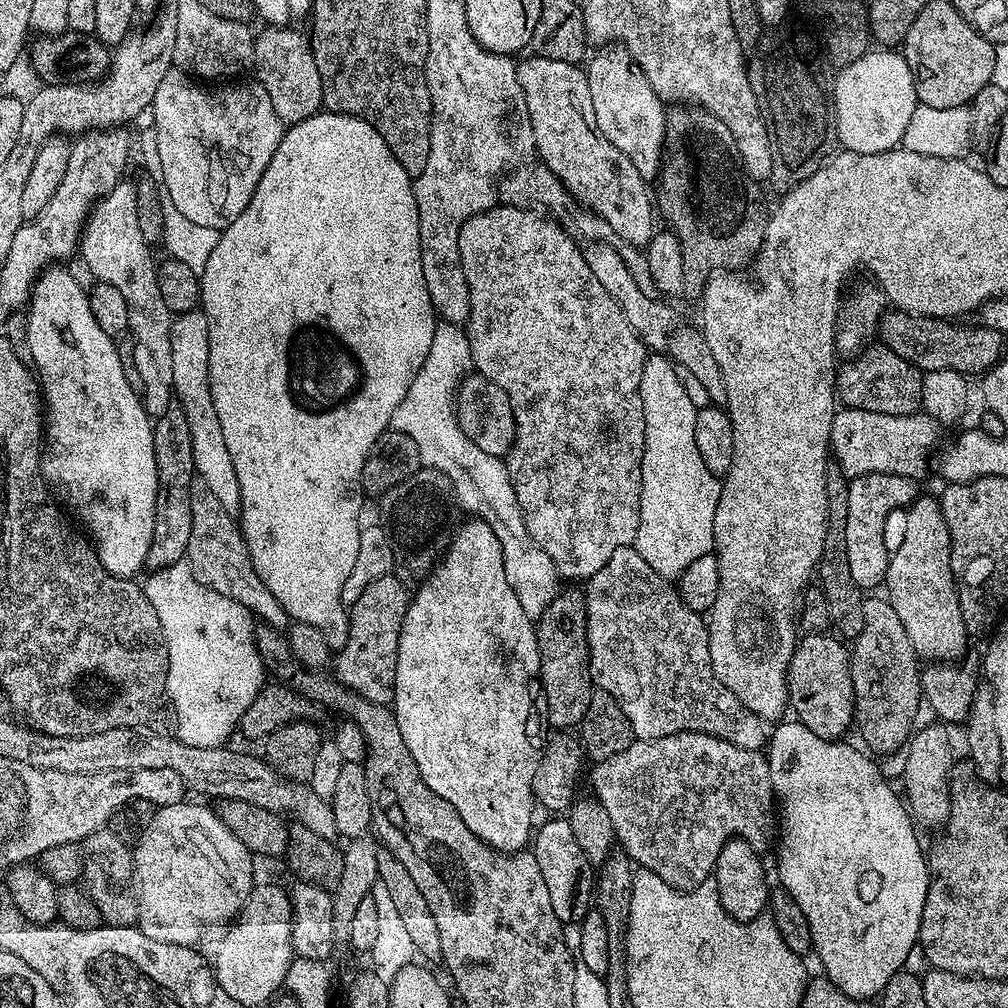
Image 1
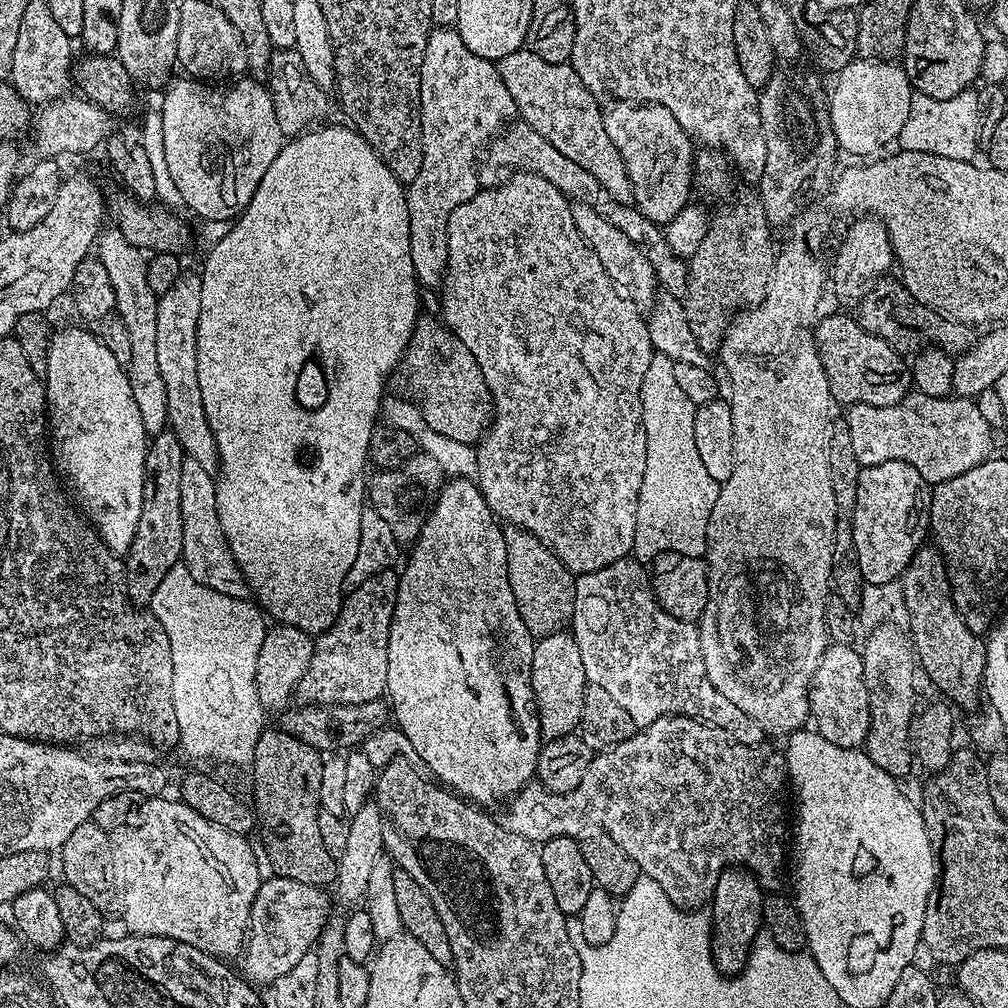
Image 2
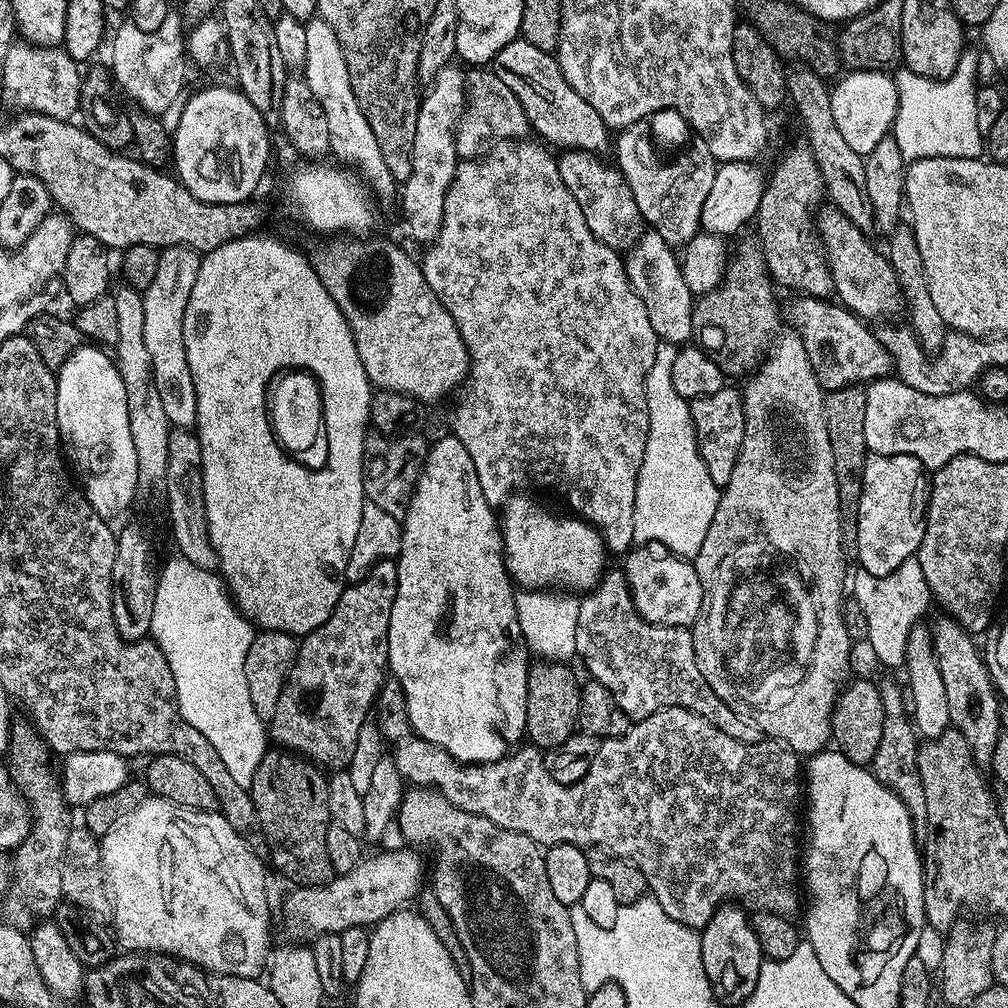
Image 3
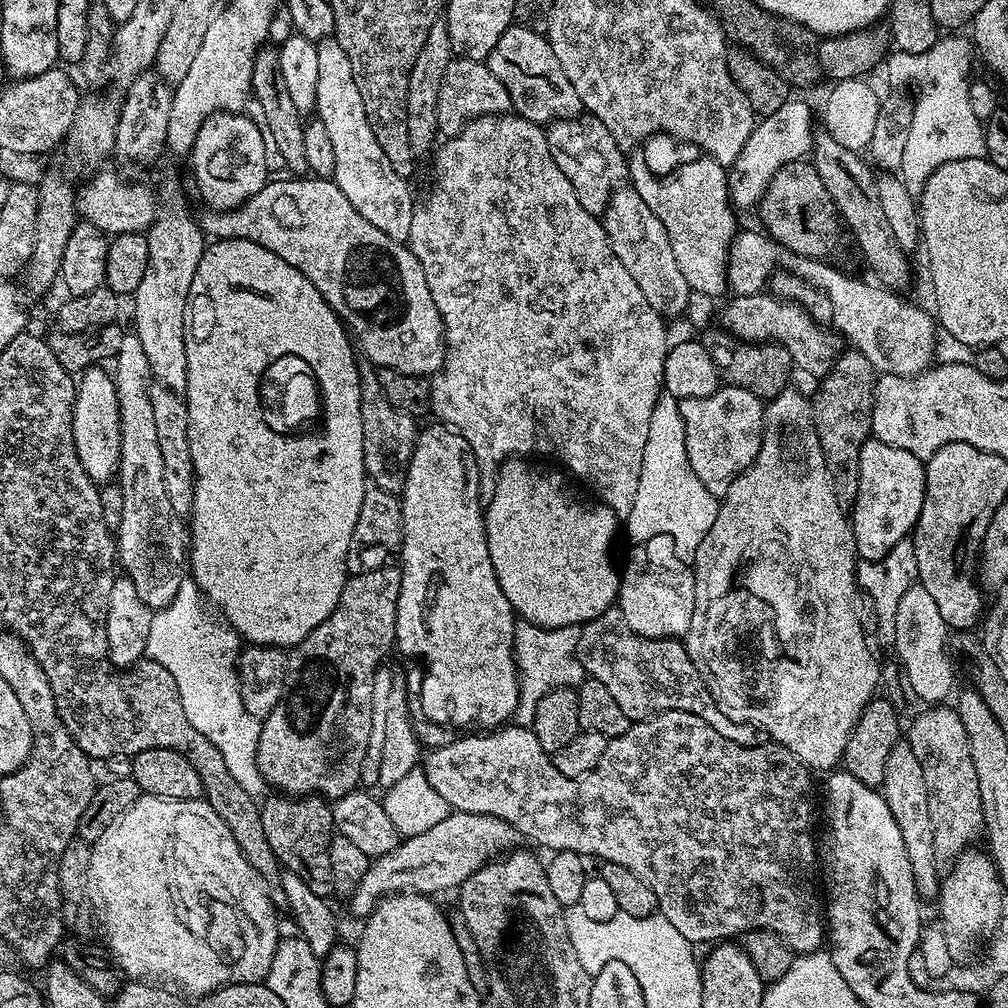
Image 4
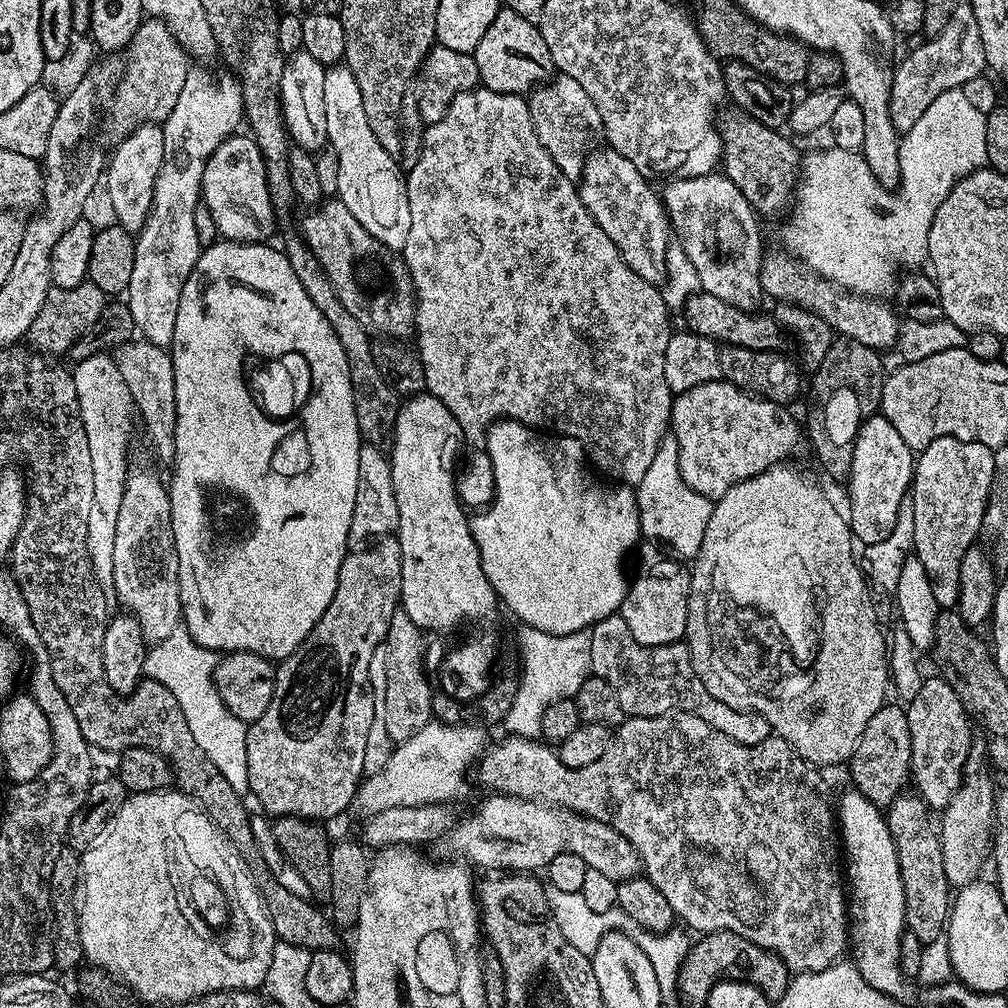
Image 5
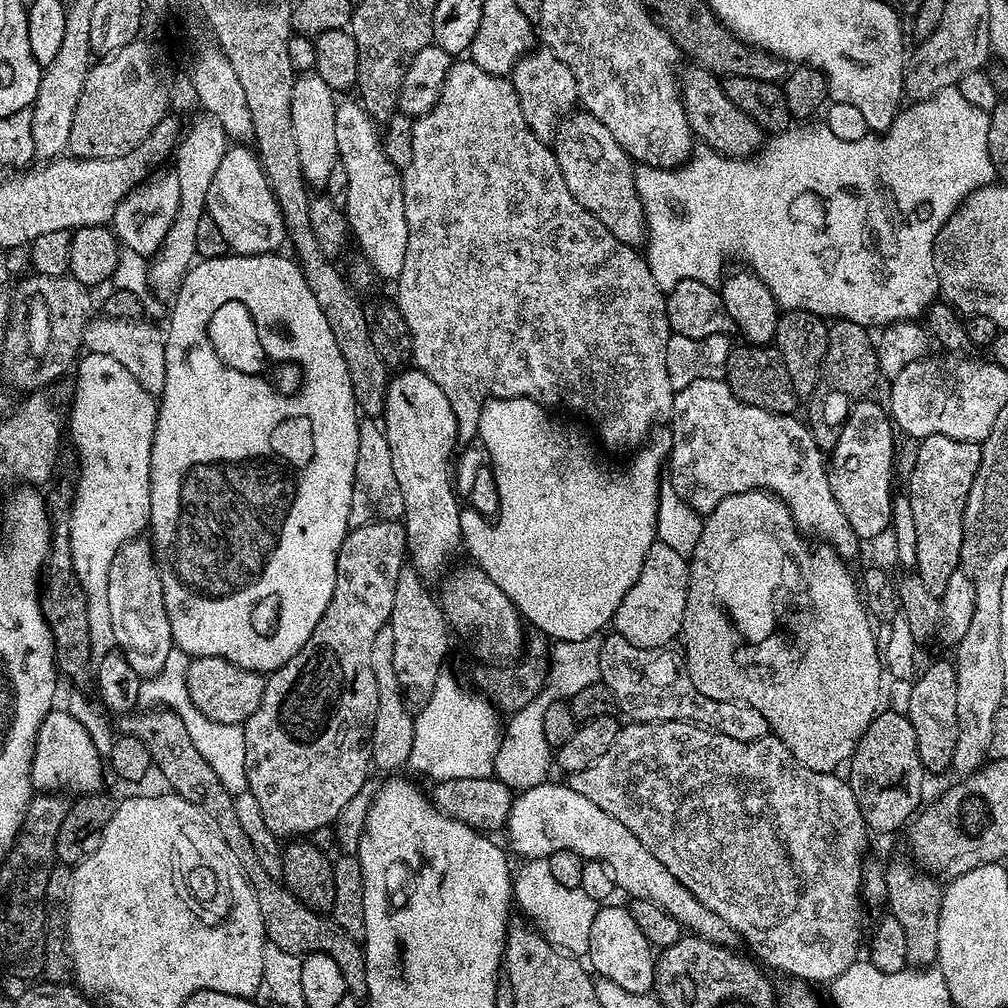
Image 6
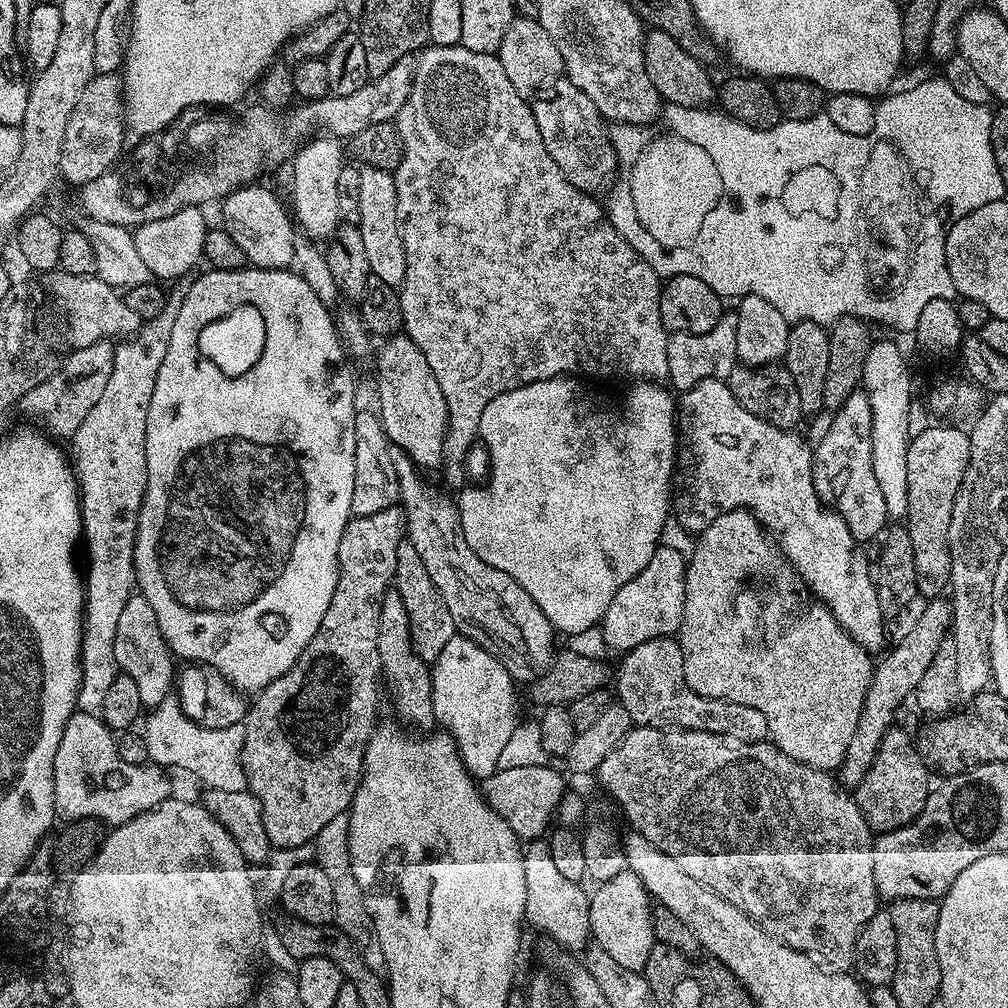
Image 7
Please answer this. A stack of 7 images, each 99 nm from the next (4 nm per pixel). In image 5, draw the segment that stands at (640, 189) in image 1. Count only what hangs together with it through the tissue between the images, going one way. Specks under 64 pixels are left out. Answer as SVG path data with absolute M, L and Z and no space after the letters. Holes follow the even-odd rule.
M501 7L494 22L490 22L490 30L486 30L482 42L478 42L474 55L480 84L502 94L531 93L537 86L553 79L556 72L556 63L550 58L546 38L542 38L539 27L506 7Z

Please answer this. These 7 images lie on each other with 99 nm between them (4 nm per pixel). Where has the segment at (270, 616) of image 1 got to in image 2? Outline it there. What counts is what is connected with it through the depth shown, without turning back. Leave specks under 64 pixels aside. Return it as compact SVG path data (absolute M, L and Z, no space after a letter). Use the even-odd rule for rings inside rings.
M184 459L179 490L182 493L182 554L181 561L190 570L194 582L206 586L210 590L218 590L218 594L226 594L230 598L247 600L250 589L230 546L226 542L226 534L222 534L222 522L218 522L218 500L216 498L216 482L213 473L207 472L198 462Z

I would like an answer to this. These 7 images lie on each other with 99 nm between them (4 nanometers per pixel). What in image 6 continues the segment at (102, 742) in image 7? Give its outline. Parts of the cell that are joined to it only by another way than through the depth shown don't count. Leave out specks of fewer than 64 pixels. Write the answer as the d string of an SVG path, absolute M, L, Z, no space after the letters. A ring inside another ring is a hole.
M53 708L44 716L36 736L35 754L32 756L31 780L37 791L54 792L59 785L74 794L92 794L102 784L104 758L99 745L93 742L89 732L70 715L66 708Z

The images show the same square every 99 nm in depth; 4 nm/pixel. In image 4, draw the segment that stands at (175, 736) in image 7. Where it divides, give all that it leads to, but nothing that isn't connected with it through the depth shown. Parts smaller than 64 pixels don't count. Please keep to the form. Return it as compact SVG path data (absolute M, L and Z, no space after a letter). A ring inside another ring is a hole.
M185 578L182 586L178 586L178 594L174 594L172 601L153 615L146 656L170 670L174 677L174 686L178 686L182 710L186 718L190 718L190 726L194 726L198 734L206 734L206 738L210 738L210 742L218 746L218 754L222 754L222 759L226 762L231 776L238 781L238 786L242 786L246 794L260 798L266 792L264 779L256 765L261 721L256 720L254 714L246 710L246 706L242 706L242 694L236 677L236 662L240 659L242 640L232 627L219 619L216 621L208 611L209 605L200 595L199 586L191 578Z

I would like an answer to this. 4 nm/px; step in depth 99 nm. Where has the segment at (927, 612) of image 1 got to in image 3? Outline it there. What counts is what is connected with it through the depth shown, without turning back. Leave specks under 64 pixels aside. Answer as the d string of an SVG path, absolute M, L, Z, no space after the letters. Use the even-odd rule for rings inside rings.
M937 615L936 621L931 621L930 631L932 634L932 646L934 648L934 658L938 664L938 674L942 674L942 683L946 686L946 702L950 705L950 725L955 731L966 738L966 742L972 747L972 753L977 764L988 766L992 763L994 746L1002 734L1000 728L1000 707L1002 701L997 693L996 685L992 683L992 675L988 673L988 665L985 657L980 657L980 652L976 649L973 633L967 632L958 622L954 622L949 616Z

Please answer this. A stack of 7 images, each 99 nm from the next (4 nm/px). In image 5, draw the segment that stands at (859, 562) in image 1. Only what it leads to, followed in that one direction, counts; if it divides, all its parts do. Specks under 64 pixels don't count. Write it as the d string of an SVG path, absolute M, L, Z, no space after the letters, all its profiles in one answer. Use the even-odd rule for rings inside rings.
M882 414L865 415L864 421L860 423L860 429L854 440L854 450L852 451L852 465L848 467L848 500L852 505L846 508L846 516L850 521L853 537L861 545L881 542L889 537L894 529L897 519L898 504L903 496L910 492L912 487L912 470L914 467L914 450L902 442L902 437L898 435L898 430L890 426L890 422Z

